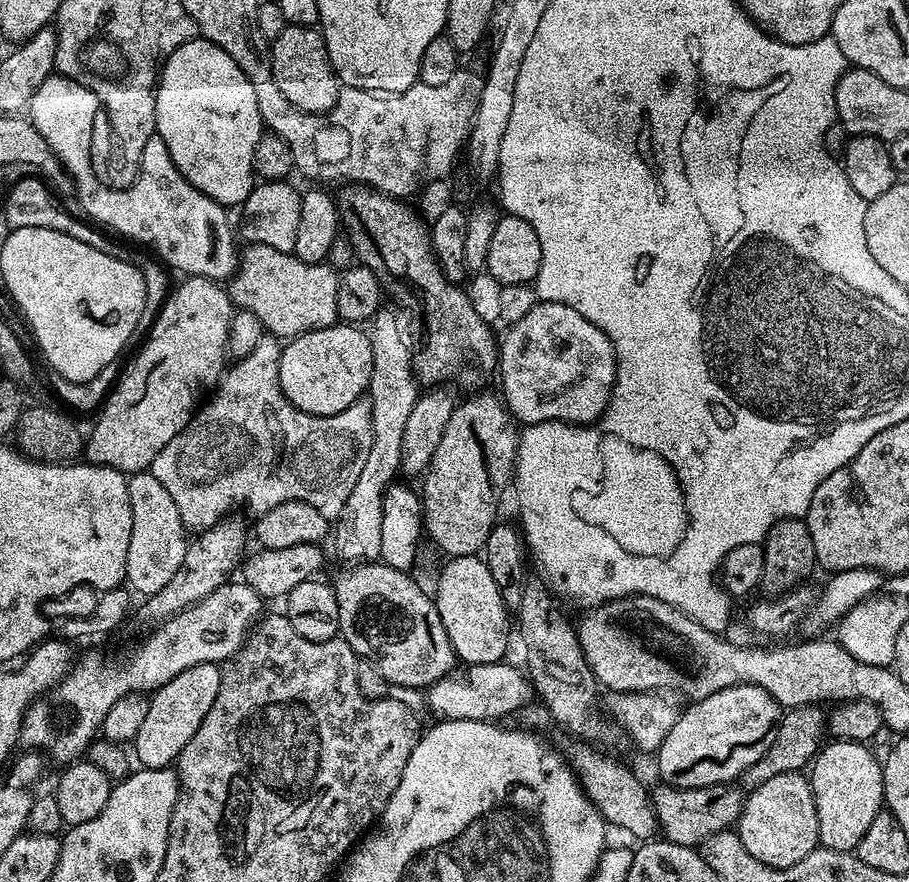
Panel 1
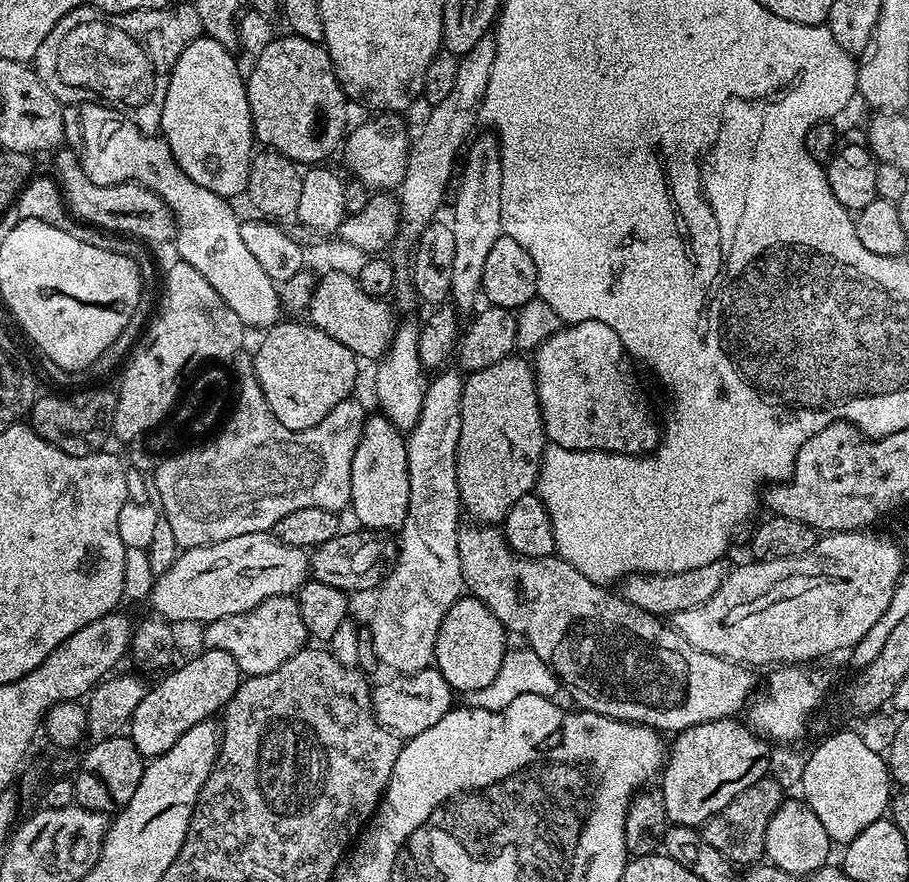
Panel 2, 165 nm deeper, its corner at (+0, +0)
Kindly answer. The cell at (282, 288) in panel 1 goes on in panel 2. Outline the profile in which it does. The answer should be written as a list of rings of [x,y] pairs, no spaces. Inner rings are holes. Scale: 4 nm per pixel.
[[[330,271],[319,277],[306,316],[314,327],[330,334],[334,342],[342,342],[361,361],[376,362],[392,345],[396,333],[398,317],[388,303],[387,299],[366,294],[355,275]]]

